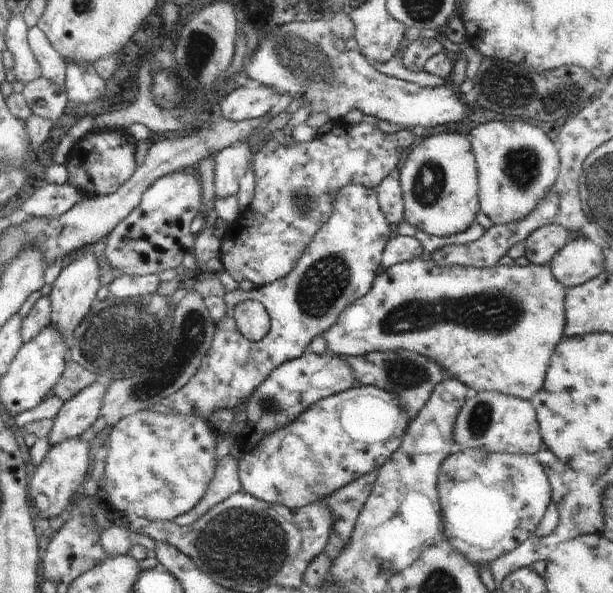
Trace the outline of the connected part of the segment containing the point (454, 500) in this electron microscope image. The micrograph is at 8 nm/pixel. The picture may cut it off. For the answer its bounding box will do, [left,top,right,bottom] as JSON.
[437,449,551,570]

